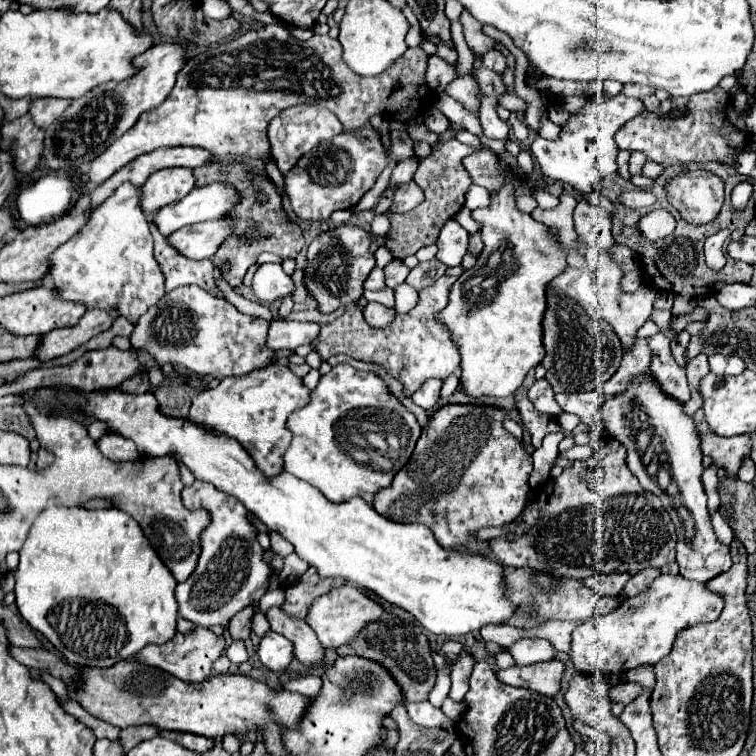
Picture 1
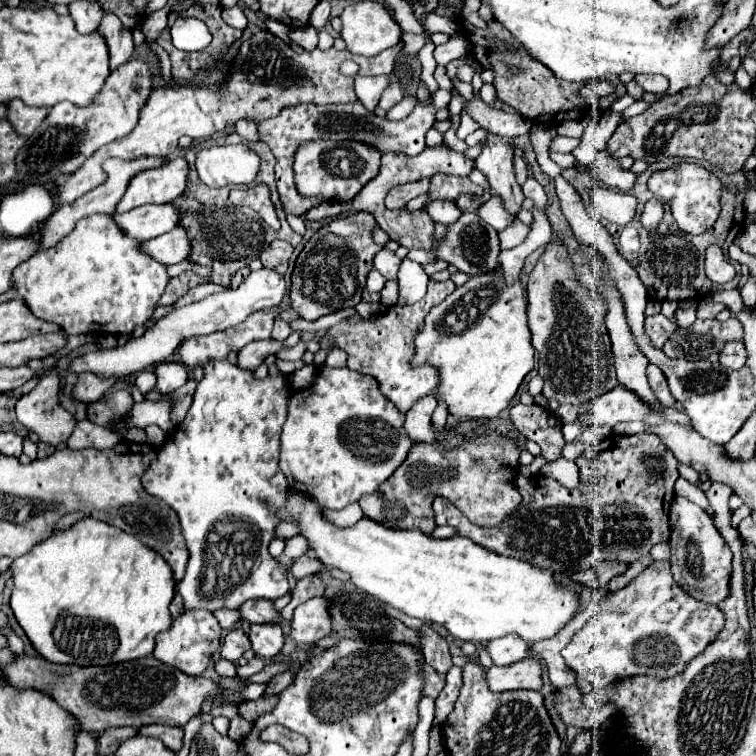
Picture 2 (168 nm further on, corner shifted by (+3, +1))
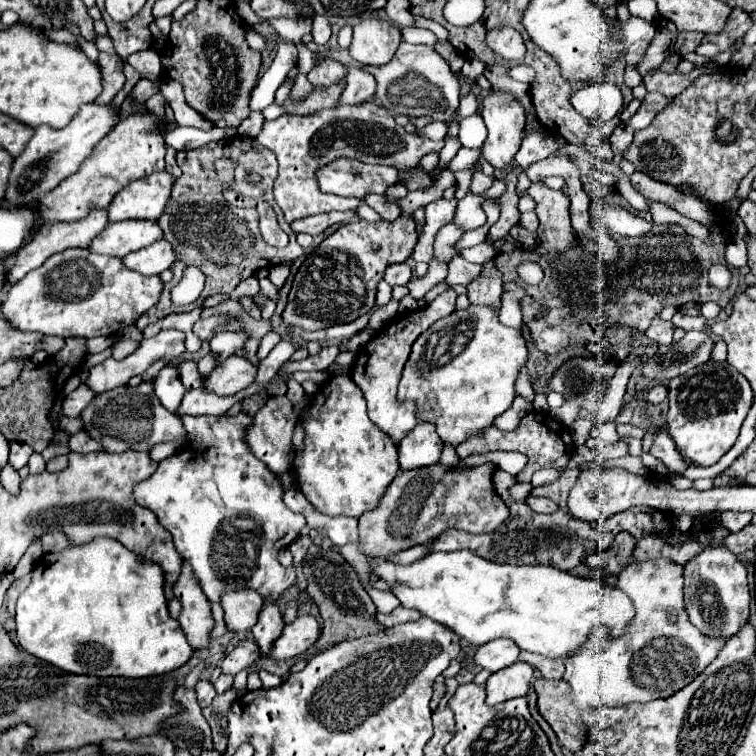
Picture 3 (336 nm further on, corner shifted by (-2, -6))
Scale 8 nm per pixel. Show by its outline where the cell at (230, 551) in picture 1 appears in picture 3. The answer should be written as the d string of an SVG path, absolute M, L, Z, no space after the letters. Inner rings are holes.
M183 414L183 428L191 434L189 444L185 446L187 450L167 458L165 464L159 462L155 474L133 488L135 502L155 512L159 524L171 532L179 556L193 566L209 602L219 602L225 592L243 590L247 586L265 598L279 598L295 582L295 568L283 568L277 562L277 552L287 548L299 536L305 526L305 516L291 512L283 504L281 498L285 488L241 440L251 420L253 418L247 414L231 418Z

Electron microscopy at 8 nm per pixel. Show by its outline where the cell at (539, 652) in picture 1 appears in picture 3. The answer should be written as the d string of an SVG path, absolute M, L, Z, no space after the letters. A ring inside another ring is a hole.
M493 640L489 644L483 644L475 652L475 664L479 664L483 670L497 672L513 662L519 660L519 648L513 644L513 640Z

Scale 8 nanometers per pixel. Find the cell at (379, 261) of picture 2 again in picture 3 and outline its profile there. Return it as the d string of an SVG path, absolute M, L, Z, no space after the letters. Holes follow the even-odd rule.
M405 262L403 264L393 264L385 272L385 282L391 284L391 286L407 286L411 276L413 276L413 272Z

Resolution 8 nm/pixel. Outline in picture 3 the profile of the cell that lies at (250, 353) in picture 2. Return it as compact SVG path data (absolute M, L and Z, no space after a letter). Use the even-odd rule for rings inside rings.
M229 356L205 378L203 388L217 396L233 396L255 380L255 372L257 366L253 366L247 358Z

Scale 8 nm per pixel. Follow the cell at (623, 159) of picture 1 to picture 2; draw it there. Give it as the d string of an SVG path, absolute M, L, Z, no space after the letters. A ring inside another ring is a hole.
M557 135L550 143L550 151L571 153L579 144L580 139Z

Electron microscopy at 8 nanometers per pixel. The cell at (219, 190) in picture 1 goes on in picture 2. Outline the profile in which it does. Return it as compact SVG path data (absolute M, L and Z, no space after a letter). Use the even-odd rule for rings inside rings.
M176 203L140 205L126 213L116 213L114 219L132 239L148 241L172 231L180 223L180 207Z

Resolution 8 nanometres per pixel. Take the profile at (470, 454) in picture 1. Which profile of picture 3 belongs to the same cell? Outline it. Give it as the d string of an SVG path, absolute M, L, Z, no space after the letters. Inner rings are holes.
M433 464L397 474L397 480L393 480L393 484L389 484L385 490L385 496L381 496L381 504L359 518L361 552L367 556L367 560L387 558L389 554L407 550L411 546L427 544L449 528L471 534L491 534L509 516L507 506L493 488L493 470L493 464L471 470L451 470Z

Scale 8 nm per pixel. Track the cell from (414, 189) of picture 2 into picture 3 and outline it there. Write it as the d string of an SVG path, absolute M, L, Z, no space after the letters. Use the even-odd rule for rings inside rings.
M373 194L373 196L367 196L365 202L381 216L381 220L389 220L389 222L391 222L391 220L395 220L395 218L401 214L397 202L389 202L387 196L377 196L377 194Z

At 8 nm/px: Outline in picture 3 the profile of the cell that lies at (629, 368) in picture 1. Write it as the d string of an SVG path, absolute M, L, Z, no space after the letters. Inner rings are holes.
M659 316L653 318L653 324L649 324L647 332L645 332L651 340L655 340L661 346L669 346L671 344L671 336L673 336L673 324L661 320Z

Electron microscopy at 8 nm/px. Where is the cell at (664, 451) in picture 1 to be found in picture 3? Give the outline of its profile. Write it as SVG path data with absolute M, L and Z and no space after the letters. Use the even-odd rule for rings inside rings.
M725 546L705 548L685 566L685 610L689 620L709 638L729 640L749 622L747 570Z

